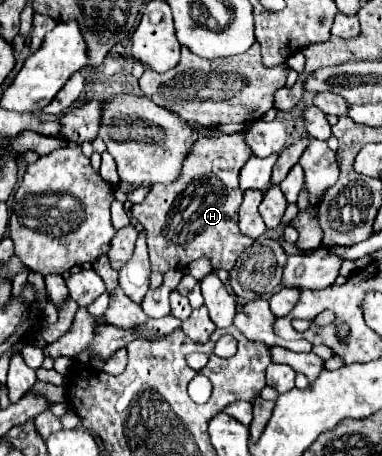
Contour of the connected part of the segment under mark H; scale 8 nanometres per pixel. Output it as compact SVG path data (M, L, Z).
M202 130L190 148L180 176L170 184L154 184L142 204L132 206L134 218L146 228L152 272L186 268L192 260L208 256L214 270L232 270L238 254L256 240L238 230L238 208L242 190L238 186L240 168L252 156L242 134L212 134Z

